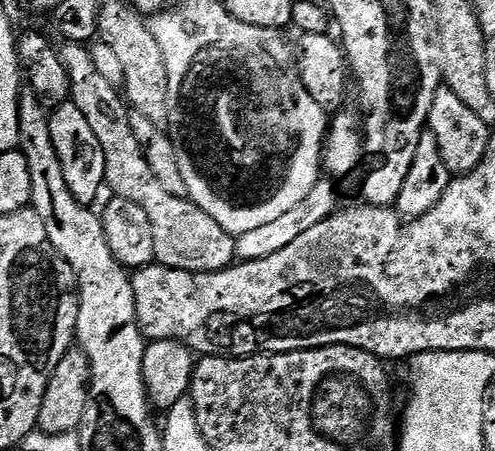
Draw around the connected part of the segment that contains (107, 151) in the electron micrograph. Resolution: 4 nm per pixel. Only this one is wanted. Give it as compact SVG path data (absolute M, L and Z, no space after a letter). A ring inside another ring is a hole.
M65 43L59 52L63 67L67 67L67 79L71 79L71 104L83 111L91 131L95 131L95 139L99 139L99 147L103 147L108 192L114 197L126 197L131 199L131 203L139 203L139 207L147 211L147 219L151 219L156 264L192 273L214 273L234 264L237 243L233 234L223 231L221 224L190 201L188 196L171 195L171 191L159 183L143 155L143 147L139 147L139 139L135 139L135 131L131 131L131 109L126 98L118 89L111 87L111 83L107 83L95 67L89 48Z

